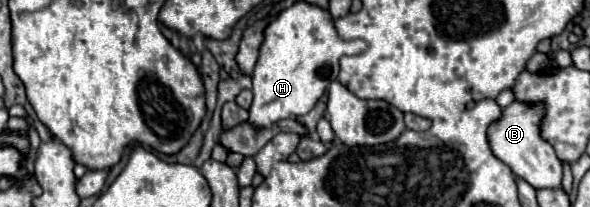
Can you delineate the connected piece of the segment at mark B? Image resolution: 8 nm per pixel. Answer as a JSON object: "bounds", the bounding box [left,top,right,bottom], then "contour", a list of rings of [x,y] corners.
{"bounds":[488,103,562,189],"contour":[[[512,103],[504,109],[502,117],[488,129],[488,139],[492,153],[506,163],[512,173],[524,181],[528,181],[534,189],[560,189],[562,185],[562,163],[554,153],[554,147],[540,137],[540,121],[544,115],[542,103],[526,105],[526,103]]]}

